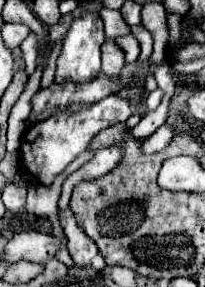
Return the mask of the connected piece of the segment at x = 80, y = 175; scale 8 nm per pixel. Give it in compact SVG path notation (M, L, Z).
M104 148L104 150L98 150L90 162L86 162L80 170L76 170L74 174L70 174L70 176L64 180L64 184L62 184L62 196L60 196L58 206L60 206L62 210L68 208L68 200L70 200L72 188L74 188L78 182L104 176L106 172L110 172L110 170L118 164L120 158L122 158L120 148Z

